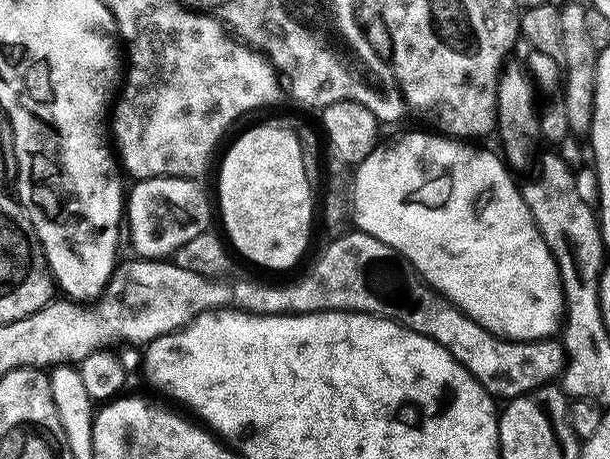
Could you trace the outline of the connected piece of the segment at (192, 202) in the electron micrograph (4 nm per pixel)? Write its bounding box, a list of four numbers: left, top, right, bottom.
[126,177,214,260]

